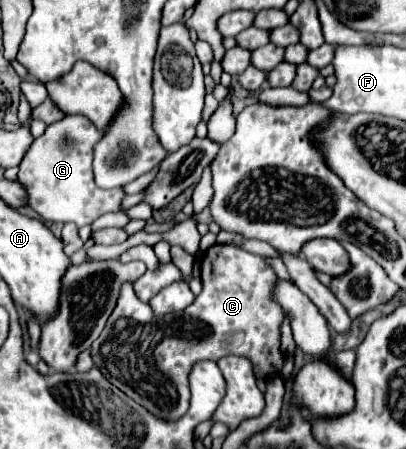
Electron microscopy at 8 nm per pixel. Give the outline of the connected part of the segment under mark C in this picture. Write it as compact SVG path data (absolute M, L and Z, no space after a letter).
M214 244L204 252L200 272L204 284L202 292L186 310L168 316L154 316L150 306L136 298L132 284L124 282L120 286L116 308L110 314L100 338L96 340L96 346L92 346L94 364L100 368L104 378L160 418L176 420L186 414L190 402L188 376L192 372L192 366L200 360L220 360L228 354L246 356L252 360L256 376L264 374L264 378L272 378L284 362L284 354L280 350L280 322L284 318L284 310L274 298L278 276L264 262L264 258L254 256L232 244Z

